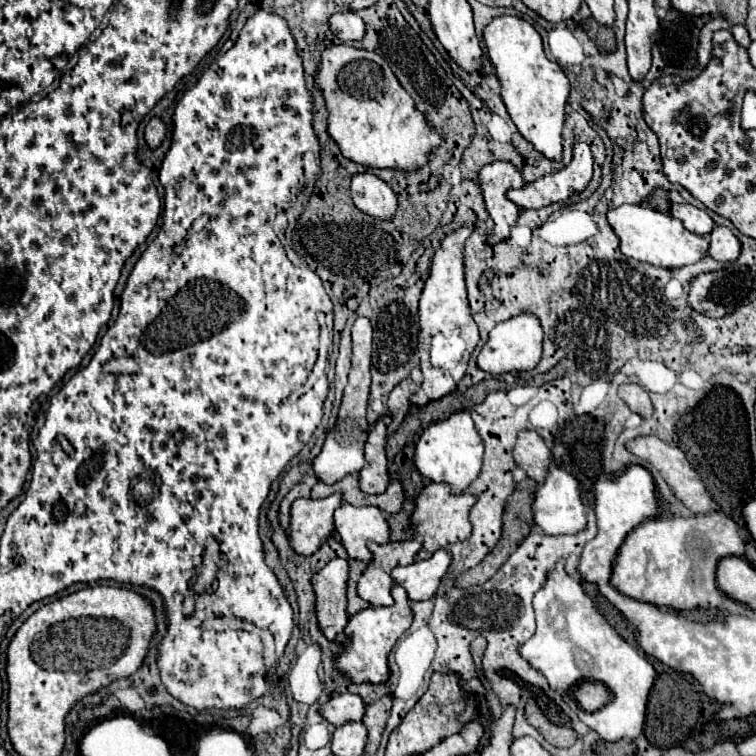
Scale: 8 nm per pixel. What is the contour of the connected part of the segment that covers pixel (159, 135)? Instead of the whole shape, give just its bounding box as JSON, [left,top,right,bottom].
[145,116,167,148]

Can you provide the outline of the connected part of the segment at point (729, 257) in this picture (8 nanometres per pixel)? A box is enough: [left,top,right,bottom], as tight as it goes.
[709,226,741,262]

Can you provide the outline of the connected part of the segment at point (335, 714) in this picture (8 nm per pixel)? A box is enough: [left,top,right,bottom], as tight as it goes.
[321,694,365,726]

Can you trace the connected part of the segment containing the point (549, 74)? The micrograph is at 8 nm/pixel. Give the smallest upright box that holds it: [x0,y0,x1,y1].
[485,16,569,162]

